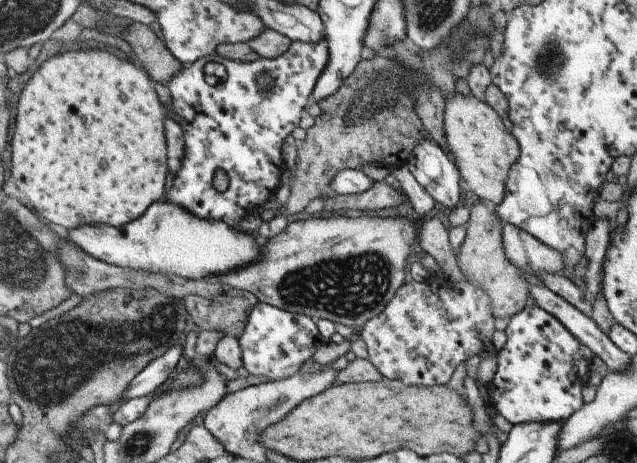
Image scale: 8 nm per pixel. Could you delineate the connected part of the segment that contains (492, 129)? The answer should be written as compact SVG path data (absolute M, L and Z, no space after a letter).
M455 93L444 103L445 141L451 155L455 157L460 177L480 197L480 201L489 199L497 206L501 205L505 197L505 181L509 177L509 169L519 157L519 143L505 129L503 119L487 102L483 103L473 95L460 96Z

